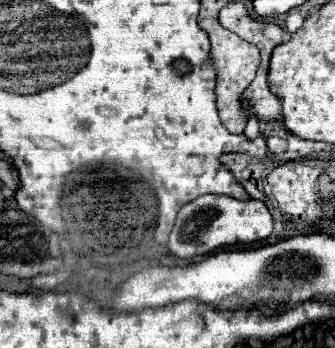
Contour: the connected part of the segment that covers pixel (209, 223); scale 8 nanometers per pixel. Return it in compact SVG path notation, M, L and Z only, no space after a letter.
M200 196L186 204L182 212L178 212L174 230L168 240L168 248L178 258L194 258L204 256L220 246L230 244L248 244L256 240L264 240L272 234L272 216L264 202L260 200L234 200L230 196Z

